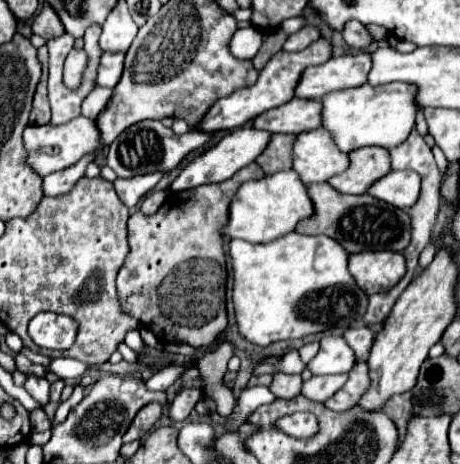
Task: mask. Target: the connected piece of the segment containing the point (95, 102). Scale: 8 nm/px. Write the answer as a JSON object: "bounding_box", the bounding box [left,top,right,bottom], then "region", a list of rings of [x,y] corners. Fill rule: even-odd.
{"bounding_box":[83,87,111,119],"region":[[[105,87],[93,89],[83,101],[83,117],[97,119],[97,115],[105,109],[109,97],[111,97],[111,89],[105,89]]]}

